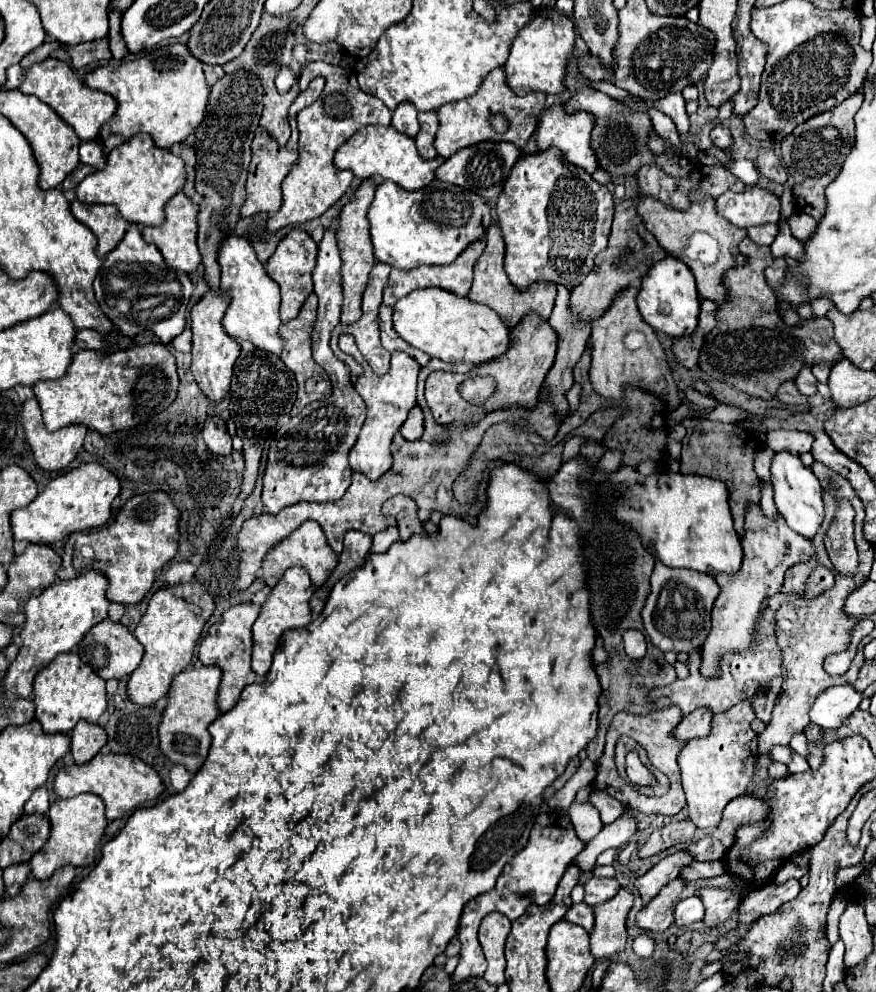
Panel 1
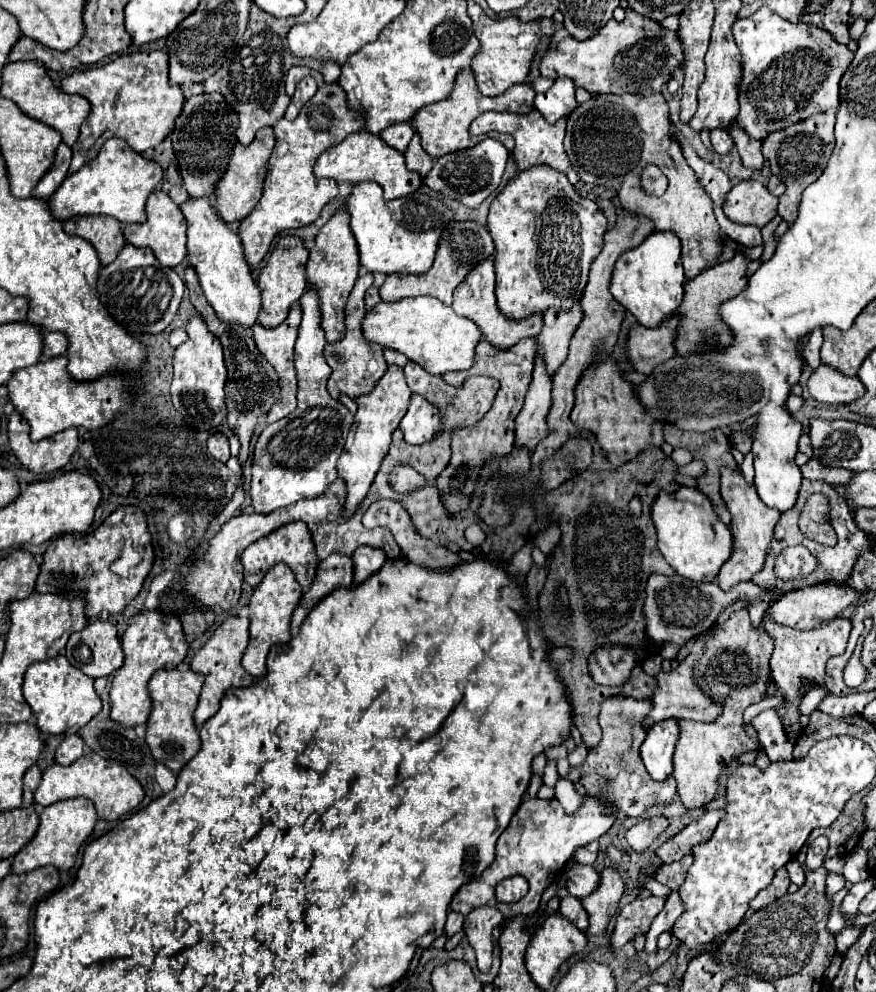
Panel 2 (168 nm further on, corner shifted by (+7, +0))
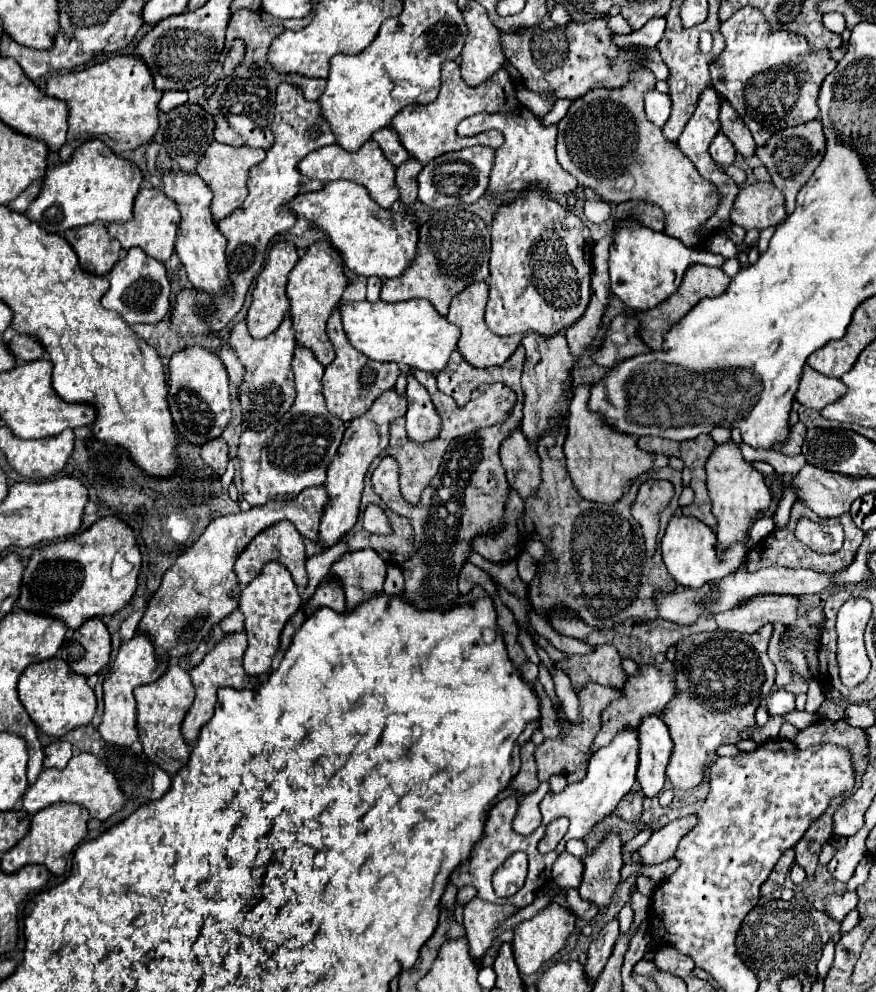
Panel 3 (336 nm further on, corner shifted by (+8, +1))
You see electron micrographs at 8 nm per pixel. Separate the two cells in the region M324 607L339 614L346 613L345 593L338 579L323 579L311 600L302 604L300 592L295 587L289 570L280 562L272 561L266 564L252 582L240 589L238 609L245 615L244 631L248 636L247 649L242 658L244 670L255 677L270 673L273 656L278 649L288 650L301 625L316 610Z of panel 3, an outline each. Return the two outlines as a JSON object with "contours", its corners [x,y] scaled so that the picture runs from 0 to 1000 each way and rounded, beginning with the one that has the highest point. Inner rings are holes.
{"contours":[[[[307,567],[288,587],[274,594],[272,614],[280,620],[283,650],[276,663],[279,675],[296,682],[308,678],[312,661],[320,654],[320,642],[328,626],[345,612],[342,597],[337,592],[330,575],[320,567]]],[[[378,582],[369,584],[355,605],[345,609],[344,614],[328,626],[320,642],[320,654],[324,656],[329,655],[336,639],[340,637],[344,630],[361,615],[370,612],[378,613],[379,616],[386,617],[387,619],[395,618],[394,598],[386,584]]]]}

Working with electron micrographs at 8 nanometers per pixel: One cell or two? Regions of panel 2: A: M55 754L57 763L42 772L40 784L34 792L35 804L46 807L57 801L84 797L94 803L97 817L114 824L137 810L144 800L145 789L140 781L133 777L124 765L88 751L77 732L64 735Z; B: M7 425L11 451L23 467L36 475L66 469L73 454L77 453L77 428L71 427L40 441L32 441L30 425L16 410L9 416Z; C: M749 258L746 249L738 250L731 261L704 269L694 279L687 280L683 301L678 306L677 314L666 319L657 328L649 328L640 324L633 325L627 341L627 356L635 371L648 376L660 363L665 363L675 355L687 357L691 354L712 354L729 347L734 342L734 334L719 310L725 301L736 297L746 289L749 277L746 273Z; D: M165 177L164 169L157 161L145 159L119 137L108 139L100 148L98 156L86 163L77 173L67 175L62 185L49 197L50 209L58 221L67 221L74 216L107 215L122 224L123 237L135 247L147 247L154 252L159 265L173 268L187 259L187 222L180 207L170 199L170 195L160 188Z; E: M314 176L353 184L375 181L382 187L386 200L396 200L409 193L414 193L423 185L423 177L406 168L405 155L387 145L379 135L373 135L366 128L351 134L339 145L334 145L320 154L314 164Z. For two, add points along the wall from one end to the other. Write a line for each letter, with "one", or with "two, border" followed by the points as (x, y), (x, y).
A: two, border (87, 750), (69, 764), (62, 765), (56, 763)
B: one
C: two, border (677, 314), (682, 317), (674, 341), (674, 348), (677, 354)
D: two, border (159, 187), (146, 198), (145, 220), (142, 222), (127, 222), (122, 225)
E: one

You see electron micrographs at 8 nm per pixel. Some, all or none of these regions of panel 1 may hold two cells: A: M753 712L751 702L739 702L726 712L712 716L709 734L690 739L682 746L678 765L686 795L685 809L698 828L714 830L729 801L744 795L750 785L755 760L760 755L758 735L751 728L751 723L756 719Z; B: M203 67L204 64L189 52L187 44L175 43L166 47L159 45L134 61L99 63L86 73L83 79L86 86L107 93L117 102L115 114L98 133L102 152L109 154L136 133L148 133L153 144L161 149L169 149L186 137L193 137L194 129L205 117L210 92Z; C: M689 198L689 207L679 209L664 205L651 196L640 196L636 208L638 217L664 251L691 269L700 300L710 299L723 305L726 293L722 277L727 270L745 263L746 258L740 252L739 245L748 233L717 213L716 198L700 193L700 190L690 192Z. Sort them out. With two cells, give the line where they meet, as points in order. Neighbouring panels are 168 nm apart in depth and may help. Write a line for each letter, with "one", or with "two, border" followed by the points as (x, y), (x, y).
A: one
B: one
C: one

